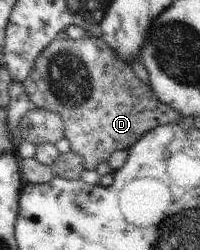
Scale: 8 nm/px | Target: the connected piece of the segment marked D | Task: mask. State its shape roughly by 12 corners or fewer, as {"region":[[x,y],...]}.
{"region":[[102,38],[52,40],[23,85],[87,170],[184,119]]}

